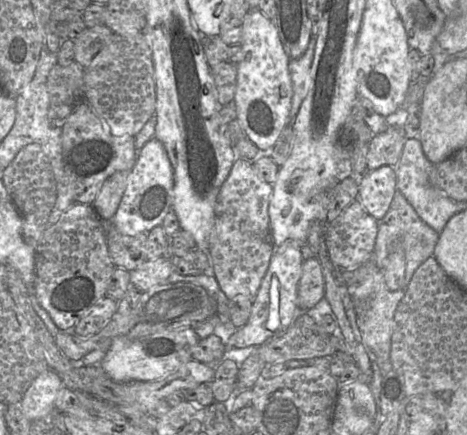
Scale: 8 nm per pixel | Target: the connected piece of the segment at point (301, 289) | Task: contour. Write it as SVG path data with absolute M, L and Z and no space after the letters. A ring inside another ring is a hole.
M316 257L304 260L298 284L298 308L308 310L314 307L323 297L324 279L320 262Z

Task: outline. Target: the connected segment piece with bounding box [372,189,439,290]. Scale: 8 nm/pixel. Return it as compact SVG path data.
M396 189L387 213L378 221L378 234L372 260L379 269L383 269L386 265L389 254L395 248L402 248L408 264L407 273L404 277L404 286L402 288L402 290L405 290L417 268L426 259L433 257L432 255L438 239L439 233L421 220L413 207Z

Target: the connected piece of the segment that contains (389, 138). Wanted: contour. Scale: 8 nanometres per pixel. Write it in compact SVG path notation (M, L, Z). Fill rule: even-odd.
M390 127L383 133L376 134L368 144L367 171L381 166L395 166L402 154L406 141L404 132L399 127Z

